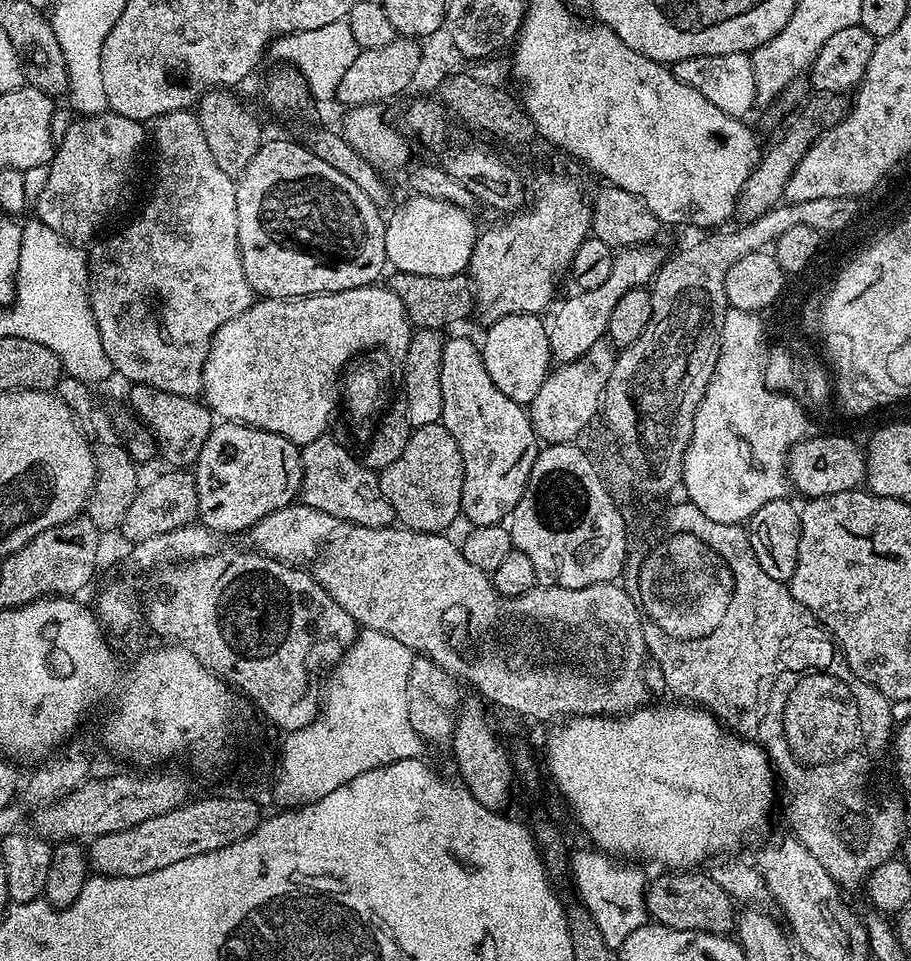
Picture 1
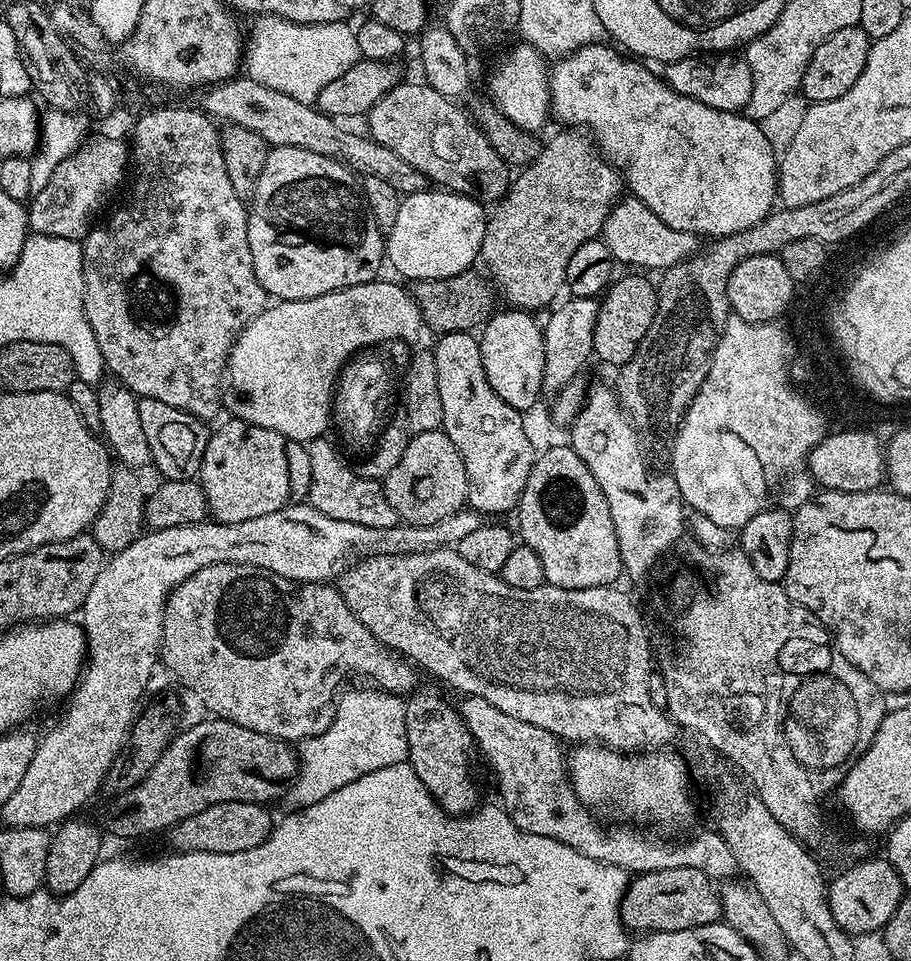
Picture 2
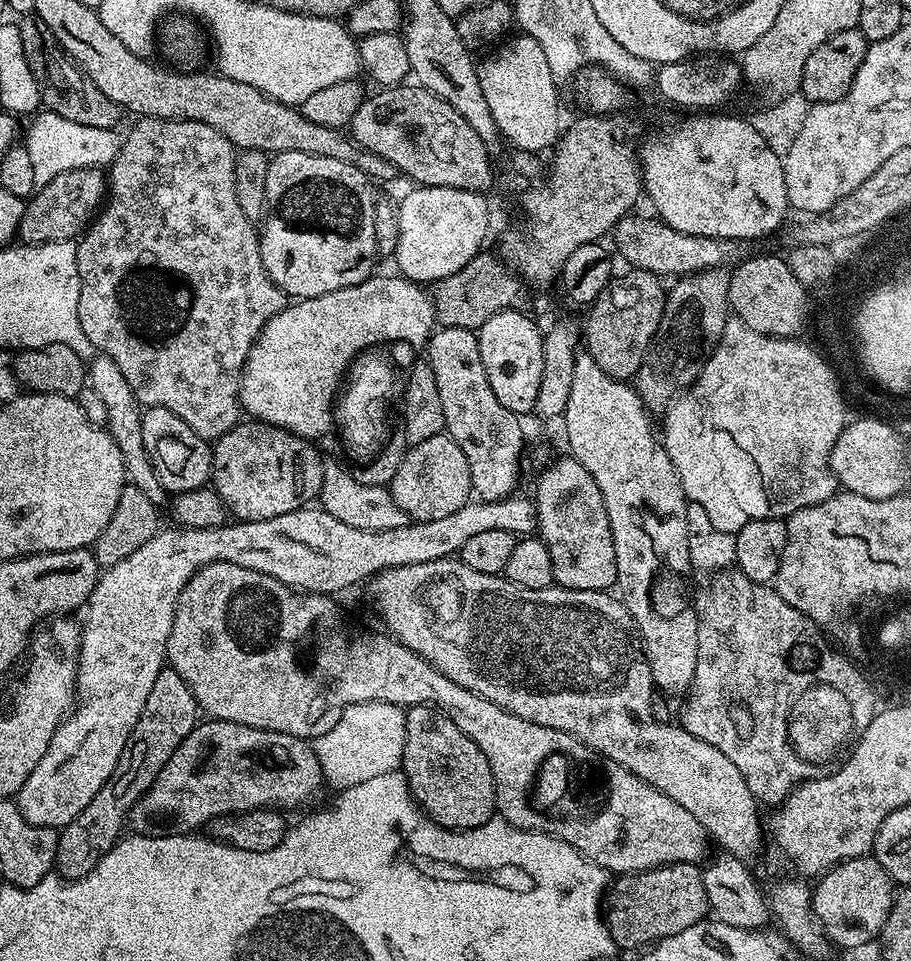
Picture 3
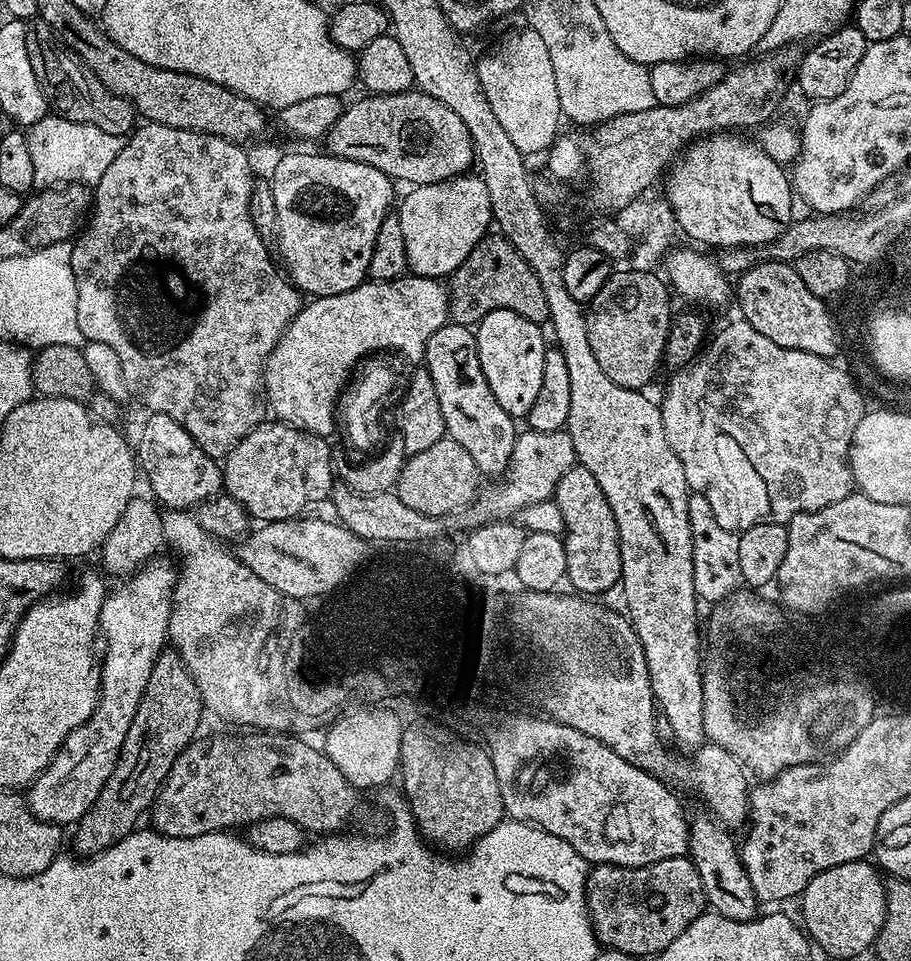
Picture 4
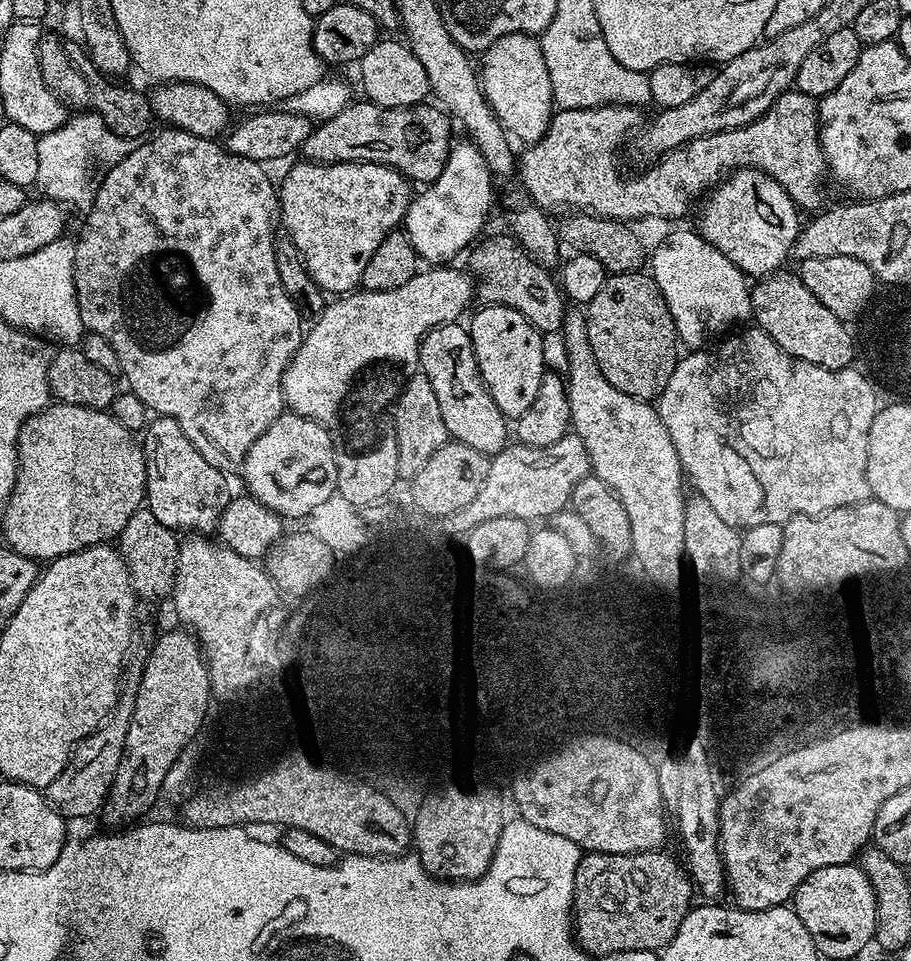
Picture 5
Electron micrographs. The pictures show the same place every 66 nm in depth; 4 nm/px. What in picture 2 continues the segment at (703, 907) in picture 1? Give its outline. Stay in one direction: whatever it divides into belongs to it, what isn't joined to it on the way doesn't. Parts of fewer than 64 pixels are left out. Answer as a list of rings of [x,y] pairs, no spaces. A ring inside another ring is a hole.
[[[675,868],[639,873],[629,879],[620,903],[620,921],[636,934],[690,930],[694,926],[717,923],[720,919],[720,893],[714,881],[702,874],[702,870]]]

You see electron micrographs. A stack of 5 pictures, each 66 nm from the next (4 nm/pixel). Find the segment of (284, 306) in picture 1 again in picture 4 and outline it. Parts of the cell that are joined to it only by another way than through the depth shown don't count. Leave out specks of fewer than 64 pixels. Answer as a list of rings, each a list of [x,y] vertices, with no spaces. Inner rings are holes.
[[[405,274],[397,280],[368,280],[354,290],[346,290],[337,296],[309,299],[298,315],[288,323],[288,328],[280,335],[280,340],[264,363],[262,392],[271,415],[273,412],[277,421],[304,432],[331,437],[336,432],[336,424],[332,421],[332,396],[336,396],[336,384],[344,380],[348,364],[352,364],[352,360],[356,360],[364,348],[372,348],[372,344],[376,344],[376,348],[384,348],[384,344],[396,344],[396,348],[404,348],[408,356],[416,356],[423,361],[430,338],[450,320],[448,288],[440,284],[443,283],[435,276]]]

